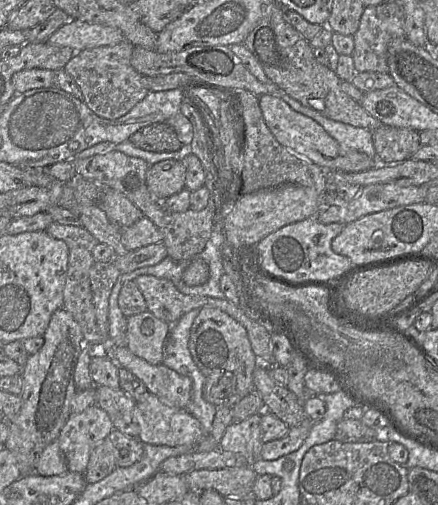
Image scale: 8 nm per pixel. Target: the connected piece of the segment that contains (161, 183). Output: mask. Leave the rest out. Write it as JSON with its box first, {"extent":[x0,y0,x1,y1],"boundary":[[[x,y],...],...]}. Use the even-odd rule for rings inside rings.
{"extent":[146,159,186,201],"boundary":[[[168,159],[150,166],[146,183],[157,199],[164,201],[185,188],[186,167],[181,159]]]}

